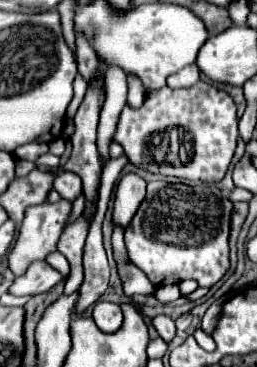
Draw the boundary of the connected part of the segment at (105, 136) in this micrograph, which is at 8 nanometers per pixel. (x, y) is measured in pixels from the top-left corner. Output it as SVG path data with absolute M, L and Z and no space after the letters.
M111 67L105 71L105 85L107 85L105 103L103 103L101 119L99 119L99 127L97 127L97 149L99 149L99 157L103 163L109 161L109 145L113 143L119 113L125 107L127 79L119 71L119 67Z

